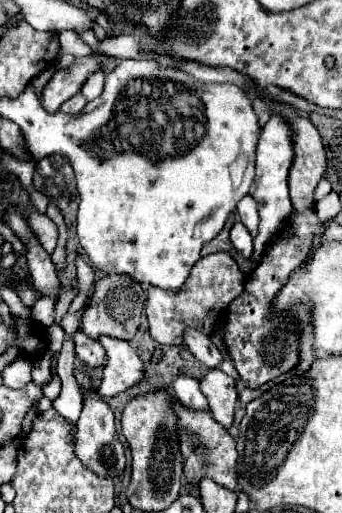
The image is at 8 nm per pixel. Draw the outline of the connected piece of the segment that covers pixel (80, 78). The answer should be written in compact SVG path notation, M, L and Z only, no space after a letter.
M95 56L75 58L75 62L69 68L57 70L53 74L53 78L49 80L49 84L45 86L45 90L41 94L41 106L49 114L57 112L65 100L69 100L71 96L81 92L87 76L91 76L99 70L101 70L101 64Z

